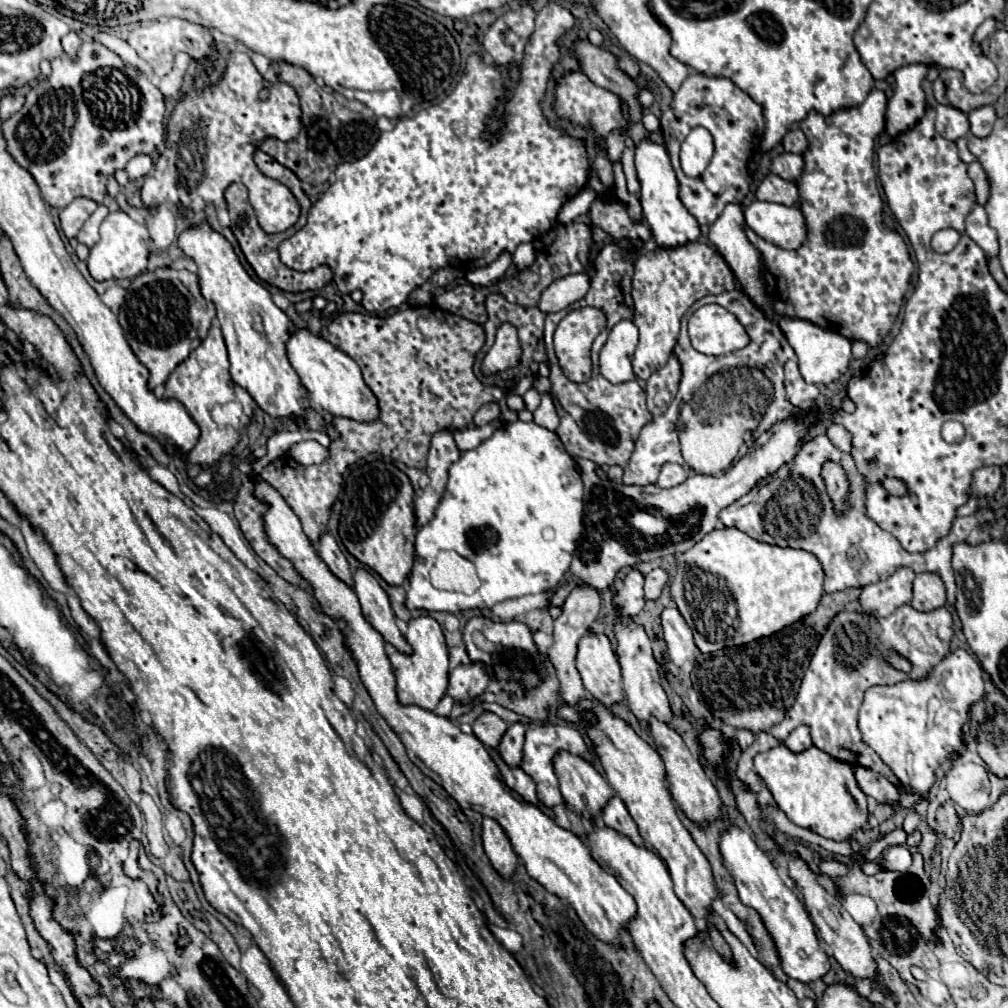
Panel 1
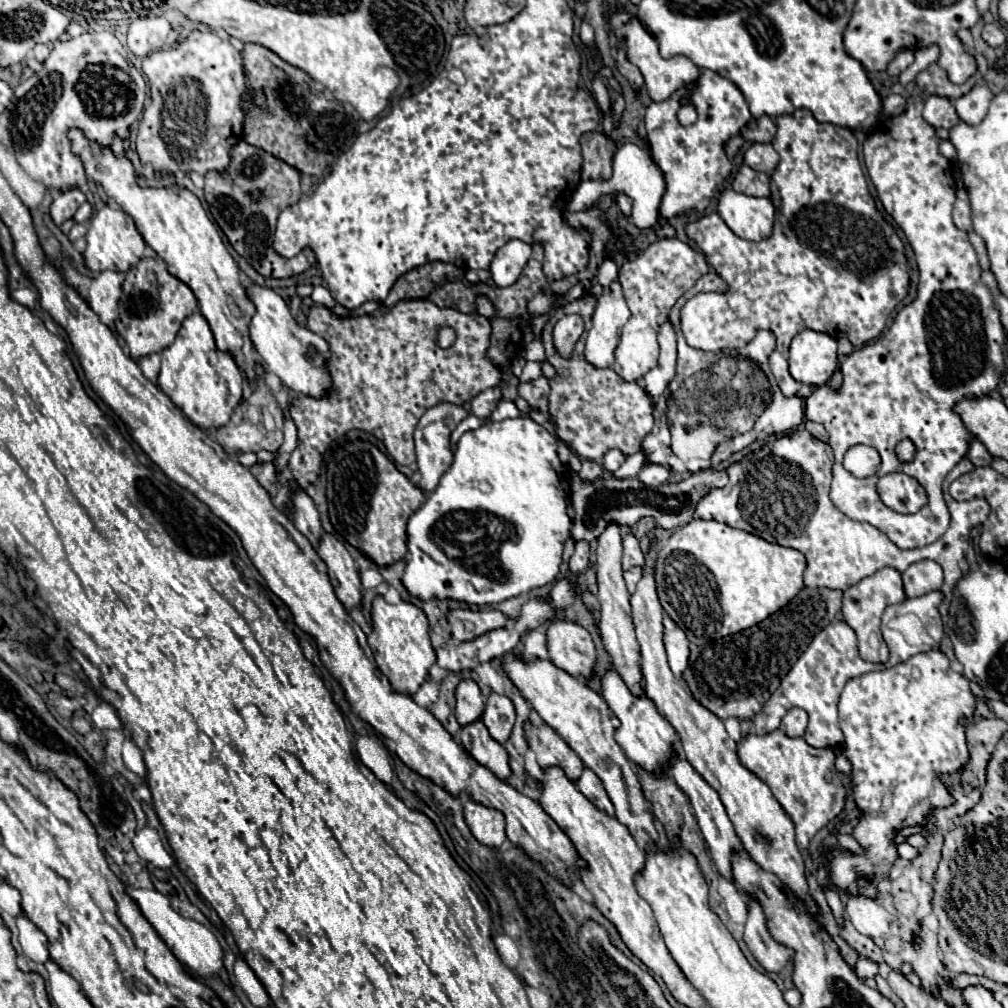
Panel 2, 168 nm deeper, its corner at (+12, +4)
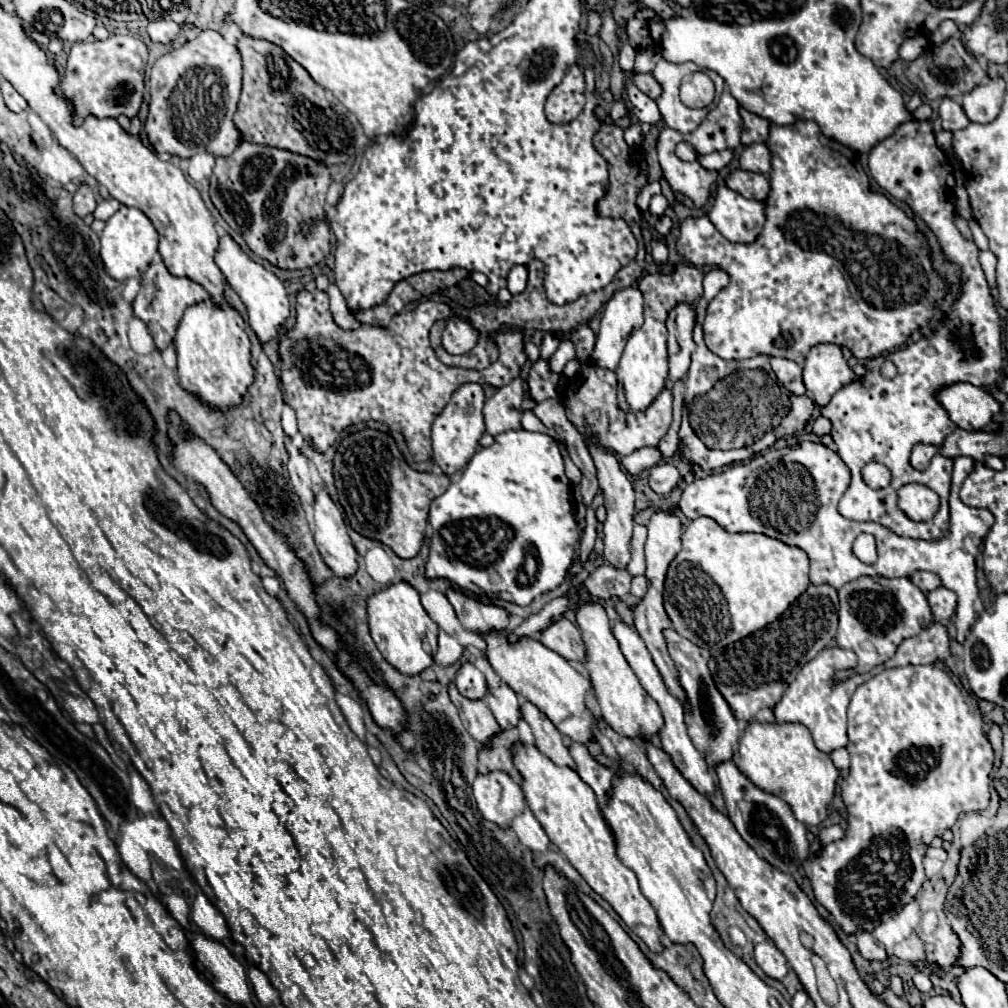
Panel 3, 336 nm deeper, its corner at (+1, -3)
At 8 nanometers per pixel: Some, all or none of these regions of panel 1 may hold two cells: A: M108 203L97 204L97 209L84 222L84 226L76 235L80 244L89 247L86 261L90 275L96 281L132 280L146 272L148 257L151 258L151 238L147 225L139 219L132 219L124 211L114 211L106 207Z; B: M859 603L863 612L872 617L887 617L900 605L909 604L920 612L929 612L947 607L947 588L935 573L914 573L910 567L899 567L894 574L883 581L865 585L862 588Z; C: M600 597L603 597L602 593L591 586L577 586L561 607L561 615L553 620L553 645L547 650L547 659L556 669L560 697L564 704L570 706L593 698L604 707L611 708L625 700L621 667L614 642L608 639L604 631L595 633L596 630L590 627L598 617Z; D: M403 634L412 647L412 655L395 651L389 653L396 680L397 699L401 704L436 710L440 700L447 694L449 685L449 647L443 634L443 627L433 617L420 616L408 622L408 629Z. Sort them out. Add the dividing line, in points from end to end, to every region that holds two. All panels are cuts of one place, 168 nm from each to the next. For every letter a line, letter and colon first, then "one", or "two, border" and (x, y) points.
A: two, border (110, 209), (99, 226), (99, 239), (89, 248)
B: two, border (916, 574), (912, 581), (912, 595), (909, 604)
C: two, border (593, 630), (586, 632), (579, 639), (575, 655), (575, 667), (591, 697)
D: one

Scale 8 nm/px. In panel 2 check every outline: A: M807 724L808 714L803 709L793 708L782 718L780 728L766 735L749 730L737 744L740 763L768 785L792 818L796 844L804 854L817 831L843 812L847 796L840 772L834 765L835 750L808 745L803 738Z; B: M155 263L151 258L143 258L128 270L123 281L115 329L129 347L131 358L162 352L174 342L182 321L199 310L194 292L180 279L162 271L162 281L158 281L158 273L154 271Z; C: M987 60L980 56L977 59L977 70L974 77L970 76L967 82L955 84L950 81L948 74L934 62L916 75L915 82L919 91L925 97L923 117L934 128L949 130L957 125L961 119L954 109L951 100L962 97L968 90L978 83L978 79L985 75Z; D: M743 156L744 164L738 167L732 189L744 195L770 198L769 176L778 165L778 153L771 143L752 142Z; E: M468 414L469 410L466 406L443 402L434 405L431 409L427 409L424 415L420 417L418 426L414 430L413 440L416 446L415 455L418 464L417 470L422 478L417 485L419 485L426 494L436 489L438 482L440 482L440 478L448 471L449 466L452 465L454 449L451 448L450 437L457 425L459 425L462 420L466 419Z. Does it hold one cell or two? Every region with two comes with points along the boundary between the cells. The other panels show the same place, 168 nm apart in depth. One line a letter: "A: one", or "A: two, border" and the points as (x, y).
A: two, border (778, 728), (790, 736), (802, 737)
B: one
C: two, border (925, 95), (937, 94), (945, 96), (950, 100)
D: two, border (744, 164), (755, 170), (766, 172), (769, 175)
E: one

